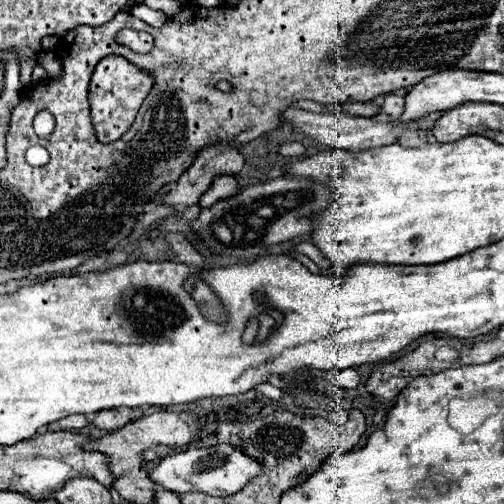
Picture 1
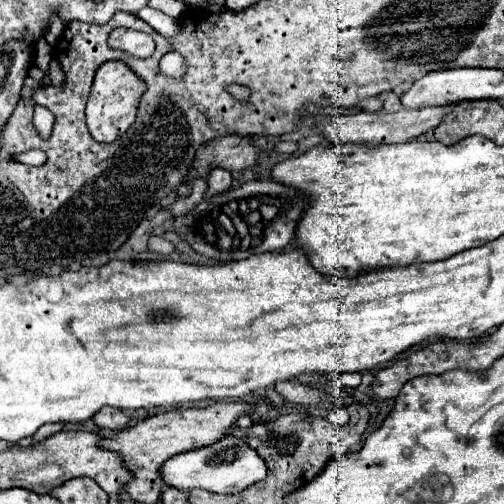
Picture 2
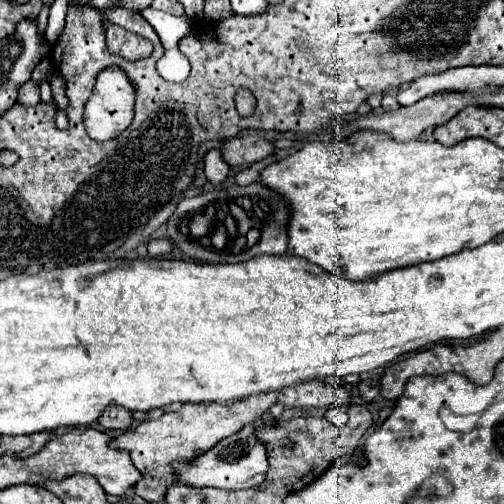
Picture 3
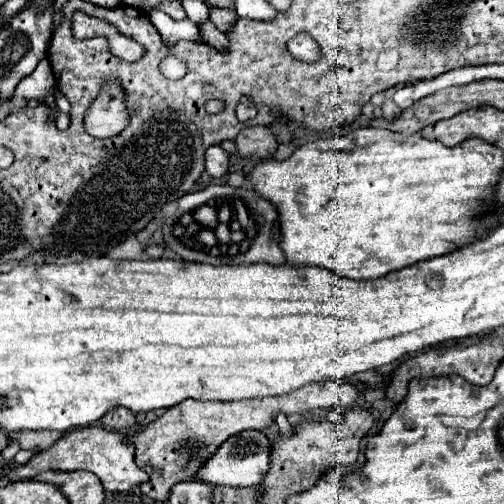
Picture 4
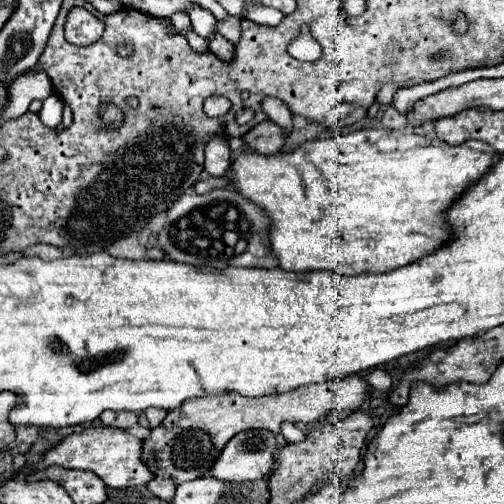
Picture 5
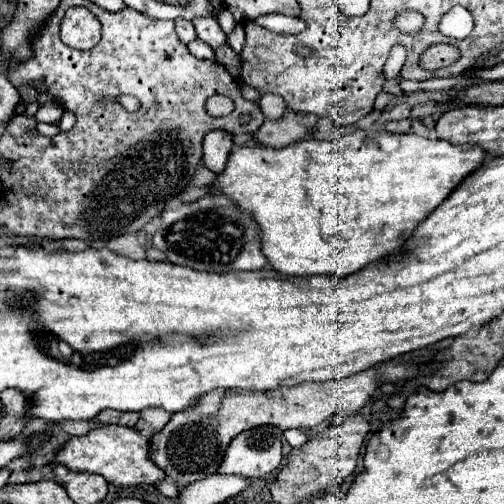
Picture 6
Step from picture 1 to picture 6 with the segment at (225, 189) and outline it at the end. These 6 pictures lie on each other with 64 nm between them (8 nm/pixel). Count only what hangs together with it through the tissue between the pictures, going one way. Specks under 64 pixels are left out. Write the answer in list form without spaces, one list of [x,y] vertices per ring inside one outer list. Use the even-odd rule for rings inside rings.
[[[214,130],[206,134],[204,138],[204,166],[212,170],[214,174],[222,172],[228,160],[228,154],[232,152],[232,134],[224,130]]]

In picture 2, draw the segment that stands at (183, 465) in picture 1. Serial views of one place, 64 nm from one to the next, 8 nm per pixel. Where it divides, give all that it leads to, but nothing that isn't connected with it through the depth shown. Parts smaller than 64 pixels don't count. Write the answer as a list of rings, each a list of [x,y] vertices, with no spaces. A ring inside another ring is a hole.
[[[224,436],[216,444],[210,444],[206,448],[188,450],[168,458],[166,464],[162,464],[160,468],[160,476],[164,484],[178,488],[182,492],[202,488],[214,494],[238,494],[248,486],[252,486],[254,482],[266,478],[266,464],[244,440],[238,440],[234,436]]]

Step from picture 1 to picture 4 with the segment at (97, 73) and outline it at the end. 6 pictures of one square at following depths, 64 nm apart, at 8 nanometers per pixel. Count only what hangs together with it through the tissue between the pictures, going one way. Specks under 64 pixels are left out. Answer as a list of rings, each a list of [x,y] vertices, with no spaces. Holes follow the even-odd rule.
[[[110,80],[102,86],[100,94],[92,100],[84,124],[86,132],[94,138],[112,138],[118,136],[130,122],[130,114],[126,108],[124,88],[118,80]]]

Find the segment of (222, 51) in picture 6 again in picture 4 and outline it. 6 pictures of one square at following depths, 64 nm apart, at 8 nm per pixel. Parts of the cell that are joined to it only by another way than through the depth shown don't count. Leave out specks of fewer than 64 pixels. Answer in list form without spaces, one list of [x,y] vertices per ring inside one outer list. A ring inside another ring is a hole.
[[[212,22],[204,24],[204,28],[200,28],[200,34],[202,34],[202,40],[218,50],[226,50],[228,46],[228,40],[226,40],[226,34],[222,34]]]

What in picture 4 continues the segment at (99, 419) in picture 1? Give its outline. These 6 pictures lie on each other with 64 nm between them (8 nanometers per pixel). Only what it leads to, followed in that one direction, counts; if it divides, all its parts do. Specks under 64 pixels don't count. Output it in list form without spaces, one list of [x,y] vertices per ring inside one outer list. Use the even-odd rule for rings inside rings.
[[[114,408],[112,412],[106,412],[106,414],[100,418],[100,422],[102,422],[106,428],[110,428],[110,430],[126,432],[126,430],[130,430],[130,428],[134,426],[136,418],[134,418],[134,414],[132,414],[128,408]]]

